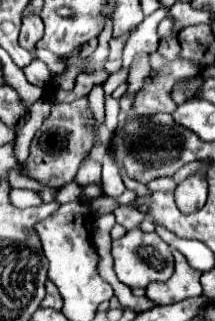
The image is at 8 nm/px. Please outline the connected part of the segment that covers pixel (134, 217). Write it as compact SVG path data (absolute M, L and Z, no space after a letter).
M120 206L118 210L114 210L114 214L116 214L116 222L122 224L126 230L140 226L140 222L146 218L144 212L140 212L136 208L128 208L128 206Z

